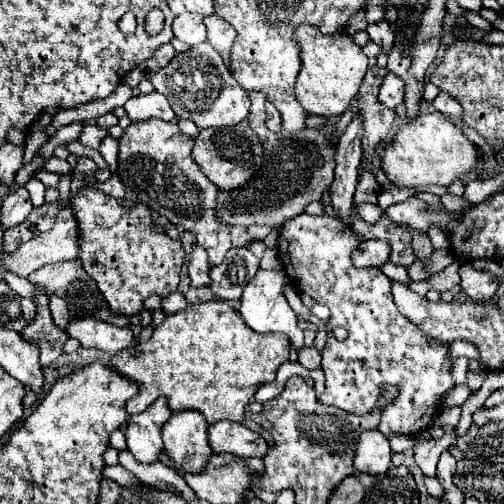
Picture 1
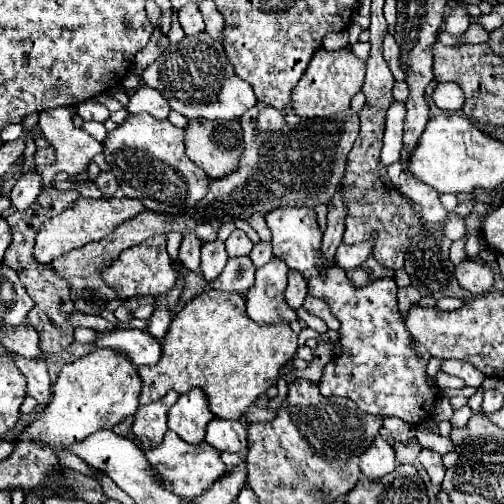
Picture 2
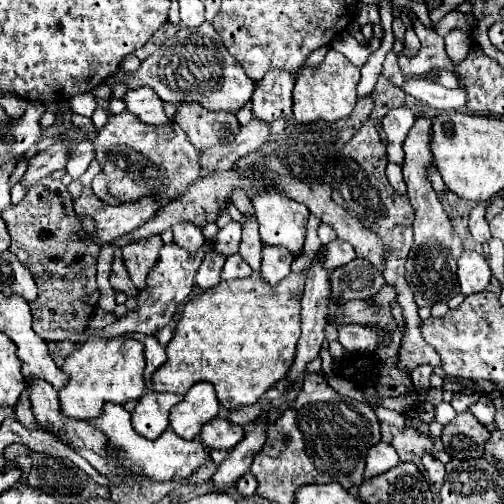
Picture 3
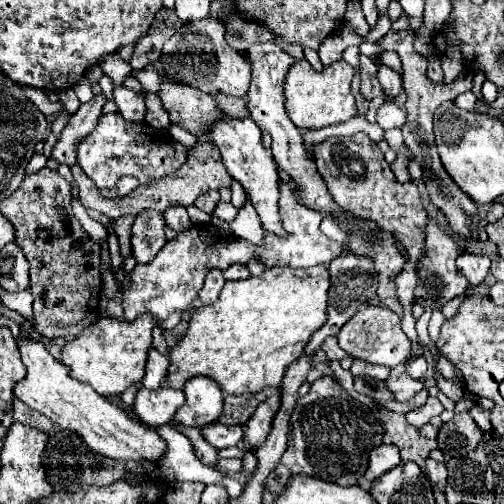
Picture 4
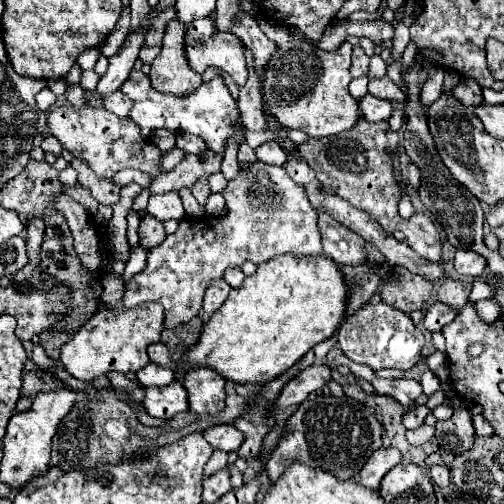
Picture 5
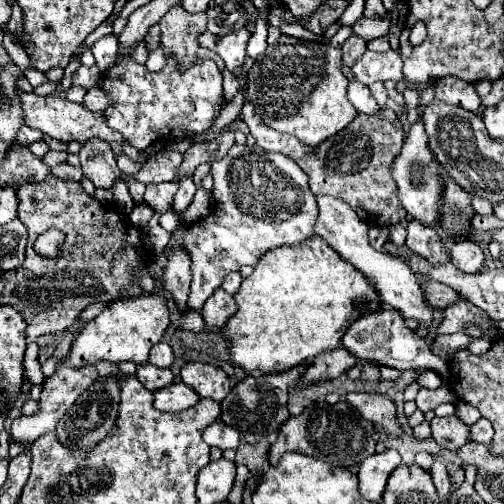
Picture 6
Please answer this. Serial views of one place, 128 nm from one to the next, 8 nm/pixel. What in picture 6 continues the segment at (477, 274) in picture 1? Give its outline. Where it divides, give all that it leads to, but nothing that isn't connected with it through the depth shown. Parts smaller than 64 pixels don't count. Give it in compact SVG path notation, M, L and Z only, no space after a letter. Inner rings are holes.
M472 240L454 242L450 250L450 258L452 258L452 264L466 274L476 274L484 266L484 252Z

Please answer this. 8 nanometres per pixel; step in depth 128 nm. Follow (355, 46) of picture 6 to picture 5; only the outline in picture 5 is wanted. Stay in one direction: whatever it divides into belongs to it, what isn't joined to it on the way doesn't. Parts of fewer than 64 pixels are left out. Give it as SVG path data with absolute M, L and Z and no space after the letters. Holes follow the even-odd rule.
M356 46L352 50L352 68L350 68L352 78L368 76L368 64L370 64L370 58L364 54L364 50L360 46Z

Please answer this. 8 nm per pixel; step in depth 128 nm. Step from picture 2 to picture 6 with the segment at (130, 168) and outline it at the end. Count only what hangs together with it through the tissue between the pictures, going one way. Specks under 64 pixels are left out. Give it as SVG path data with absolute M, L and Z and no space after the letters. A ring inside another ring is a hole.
M20 92L20 102L22 102L22 108L24 108L26 126L38 128L40 132L48 134L50 138L56 138L56 140L66 142L66 144L72 142L72 140L76 140L80 144L86 144L92 138L100 138L100 140L106 140L112 146L112 152L116 154L116 158L122 154L122 146L124 146L126 138L106 124L106 118L104 118L102 112L90 112L90 110L82 108L82 104L74 104L66 98L36 96L34 92L32 94Z

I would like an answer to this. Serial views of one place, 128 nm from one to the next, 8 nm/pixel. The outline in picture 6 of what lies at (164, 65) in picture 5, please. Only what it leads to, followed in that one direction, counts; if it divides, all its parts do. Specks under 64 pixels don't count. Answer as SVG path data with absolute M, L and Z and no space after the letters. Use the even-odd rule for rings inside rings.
M178 4L176 8L168 10L168 16L160 20L162 28L162 50L166 58L178 60L180 70L188 70L196 62L196 40L198 34L206 30L206 16L196 16L184 12Z

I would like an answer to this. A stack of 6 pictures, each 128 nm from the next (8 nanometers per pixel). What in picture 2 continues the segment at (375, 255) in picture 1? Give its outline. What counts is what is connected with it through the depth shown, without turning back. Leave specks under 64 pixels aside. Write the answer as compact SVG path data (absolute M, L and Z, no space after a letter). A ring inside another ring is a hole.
M368 238L360 244L354 244L354 246L342 244L342 248L338 248L338 252L336 252L336 262L346 270L358 268L360 264L364 264L372 256L372 248L374 248L374 238Z

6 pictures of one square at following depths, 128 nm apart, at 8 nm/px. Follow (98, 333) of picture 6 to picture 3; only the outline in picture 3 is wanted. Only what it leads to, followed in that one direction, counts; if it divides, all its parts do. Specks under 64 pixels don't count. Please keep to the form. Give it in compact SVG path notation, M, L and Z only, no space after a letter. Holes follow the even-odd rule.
M90 336L82 348L78 348L66 358L62 372L68 374L68 384L58 392L60 410L64 416L82 422L102 416L102 406L106 402L124 406L130 400L140 400L146 392L142 376L144 350L140 348L138 340L126 336L116 336L110 340Z

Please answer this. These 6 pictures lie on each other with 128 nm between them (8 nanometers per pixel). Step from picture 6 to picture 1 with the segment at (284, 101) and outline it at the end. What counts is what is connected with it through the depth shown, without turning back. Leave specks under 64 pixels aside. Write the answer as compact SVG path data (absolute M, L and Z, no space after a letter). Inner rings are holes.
M302 24L294 32L294 42L300 48L300 72L296 78L296 100L308 114L340 116L348 110L350 100L356 98L358 88L368 70L368 58L362 48L354 44L348 34L322 34L316 26Z

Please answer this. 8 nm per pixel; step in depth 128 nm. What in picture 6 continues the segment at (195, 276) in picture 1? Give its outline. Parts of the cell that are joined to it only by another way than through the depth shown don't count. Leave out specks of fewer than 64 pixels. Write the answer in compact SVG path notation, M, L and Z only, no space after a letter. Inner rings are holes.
M174 182L148 184L148 186L146 186L146 194L144 194L144 202L146 202L146 206L150 206L156 214L164 214L164 212L172 210L176 190L178 190L178 184L174 184Z

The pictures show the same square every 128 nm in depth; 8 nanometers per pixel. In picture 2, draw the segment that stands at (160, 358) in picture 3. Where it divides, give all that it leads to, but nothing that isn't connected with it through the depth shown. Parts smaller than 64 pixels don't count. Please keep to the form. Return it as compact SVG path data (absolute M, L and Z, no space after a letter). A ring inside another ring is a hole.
M116 328L110 332L96 330L94 344L98 348L112 348L122 352L136 366L156 364L162 354L162 346L152 334L136 328Z

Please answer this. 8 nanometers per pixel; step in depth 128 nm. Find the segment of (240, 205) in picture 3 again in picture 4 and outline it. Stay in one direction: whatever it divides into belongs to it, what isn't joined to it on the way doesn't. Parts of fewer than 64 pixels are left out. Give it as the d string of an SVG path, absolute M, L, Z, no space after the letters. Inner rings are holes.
M208 140L196 142L196 146L190 148L188 160L186 160L184 168L180 168L180 172L164 176L160 180L152 180L152 184L148 184L148 186L138 186L126 198L114 198L114 200L104 198L100 194L100 190L92 184L92 180L88 180L88 176L84 176L84 170L78 164L72 166L72 174L74 174L76 184L80 188L80 202L82 202L82 206L94 208L98 212L104 212L110 220L118 220L120 216L138 216L144 210L158 210L158 212L164 214L170 206L176 206L176 204L178 206L192 206L194 200L198 196L202 196L204 192L216 190L216 188L220 188L220 184L230 184L230 180L232 180L232 176L228 176L224 164L222 164L220 150L212 142L208 142Z

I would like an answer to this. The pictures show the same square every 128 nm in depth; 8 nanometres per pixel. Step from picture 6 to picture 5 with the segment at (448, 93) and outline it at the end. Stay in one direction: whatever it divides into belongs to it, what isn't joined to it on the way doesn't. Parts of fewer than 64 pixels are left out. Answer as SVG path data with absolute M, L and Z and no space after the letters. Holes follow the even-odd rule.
M464 78L456 88L454 88L454 96L458 100L462 100L466 106L476 106L482 102L482 92L476 80L472 78Z

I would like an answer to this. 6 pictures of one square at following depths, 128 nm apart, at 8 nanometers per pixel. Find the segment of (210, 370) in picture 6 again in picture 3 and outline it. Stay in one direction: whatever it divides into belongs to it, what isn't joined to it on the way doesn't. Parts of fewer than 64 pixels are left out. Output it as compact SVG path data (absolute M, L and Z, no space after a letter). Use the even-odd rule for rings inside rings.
M196 382L170 412L170 428L184 440L194 440L202 426L216 418L220 404L216 400L214 388L208 382Z

